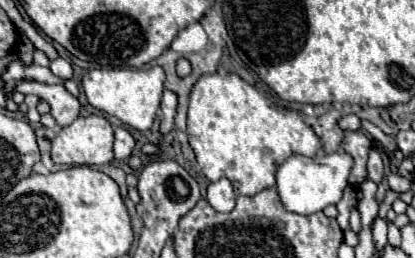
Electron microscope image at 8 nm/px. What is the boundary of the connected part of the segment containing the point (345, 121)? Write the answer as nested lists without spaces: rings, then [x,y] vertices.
[[[343,114],[341,118],[339,118],[339,128],[343,128],[343,130],[361,130],[361,122],[359,122],[359,118],[355,116],[355,114]]]

